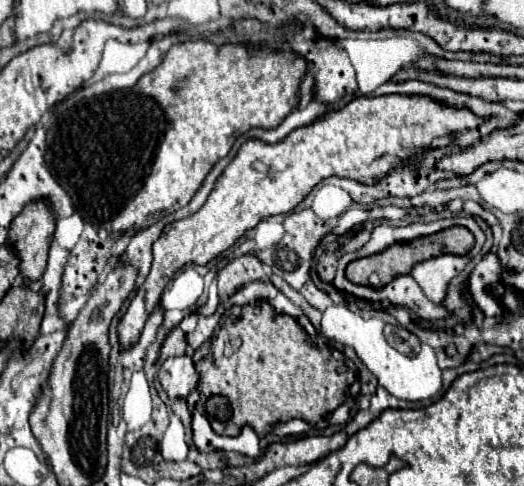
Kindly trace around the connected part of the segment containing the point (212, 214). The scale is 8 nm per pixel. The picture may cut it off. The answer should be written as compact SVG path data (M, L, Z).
M360 96L340 110L326 112L312 124L292 130L282 142L268 144L258 138L248 140L218 178L208 202L196 214L166 224L160 238L154 242L152 270L118 324L122 348L138 340L170 276L184 264L210 262L262 218L294 210L296 204L328 176L346 176L362 184L376 184L388 176L390 170L404 168L420 158L420 154L426 154L434 138L472 130L482 122L488 122L488 118L476 116L466 106L454 108L430 96Z

